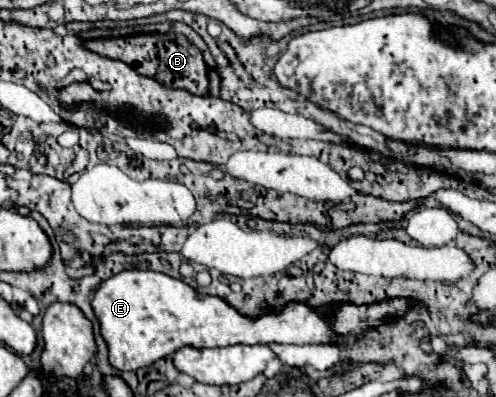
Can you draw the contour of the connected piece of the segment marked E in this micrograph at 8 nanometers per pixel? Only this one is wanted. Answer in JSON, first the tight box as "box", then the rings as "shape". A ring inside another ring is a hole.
{"box":[92,270,416,372],"shape":[[[124,270],[110,280],[106,280],[98,292],[94,294],[92,308],[100,320],[102,336],[108,342],[110,350],[110,364],[118,368],[120,372],[124,370],[138,370],[144,366],[154,364],[154,360],[160,360],[162,356],[168,356],[176,352],[182,346],[194,346],[194,348],[214,348],[214,346],[232,346],[232,344],[328,344],[336,340],[336,336],[362,336],[366,330],[378,328],[382,324],[390,324],[400,320],[410,308],[416,306],[416,300],[412,298],[386,298],[374,304],[334,304],[332,314],[322,314],[320,310],[304,304],[304,302],[288,302],[286,308],[276,310],[276,312],[266,312],[260,314],[258,318],[250,318],[240,314],[234,306],[230,306],[226,300],[218,296],[208,296],[208,294],[198,294],[194,288],[190,288],[182,280],[174,280],[166,274],[152,272],[152,270]]]}

